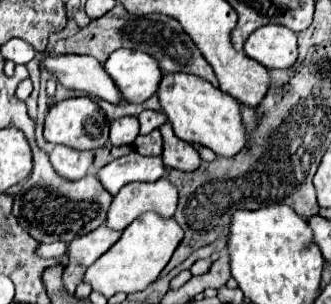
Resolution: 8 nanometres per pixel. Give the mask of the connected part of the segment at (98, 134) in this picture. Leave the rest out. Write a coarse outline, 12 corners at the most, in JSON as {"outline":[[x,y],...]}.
{"outline":[[91,97],[51,105],[45,139],[101,149],[109,121]]}

